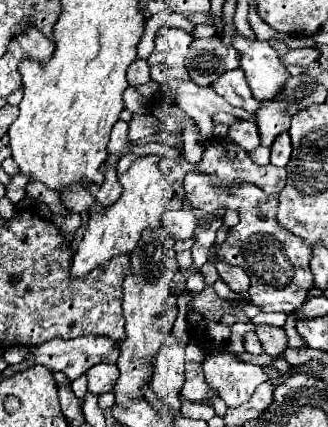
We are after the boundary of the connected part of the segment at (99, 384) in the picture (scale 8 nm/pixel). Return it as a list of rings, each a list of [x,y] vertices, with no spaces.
[[[98,363],[88,369],[88,391],[100,395],[112,391],[118,381],[118,367],[112,363]]]

